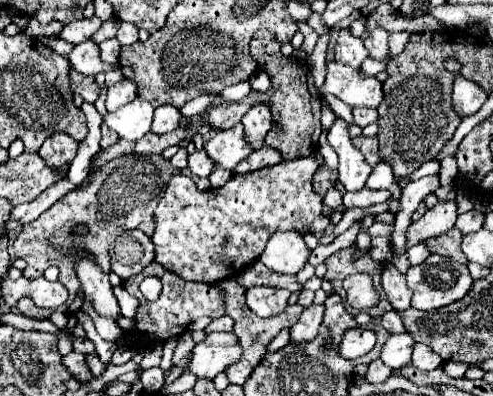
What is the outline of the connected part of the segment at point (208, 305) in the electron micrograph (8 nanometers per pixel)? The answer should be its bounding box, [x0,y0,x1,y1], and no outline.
[121,263,225,343]

